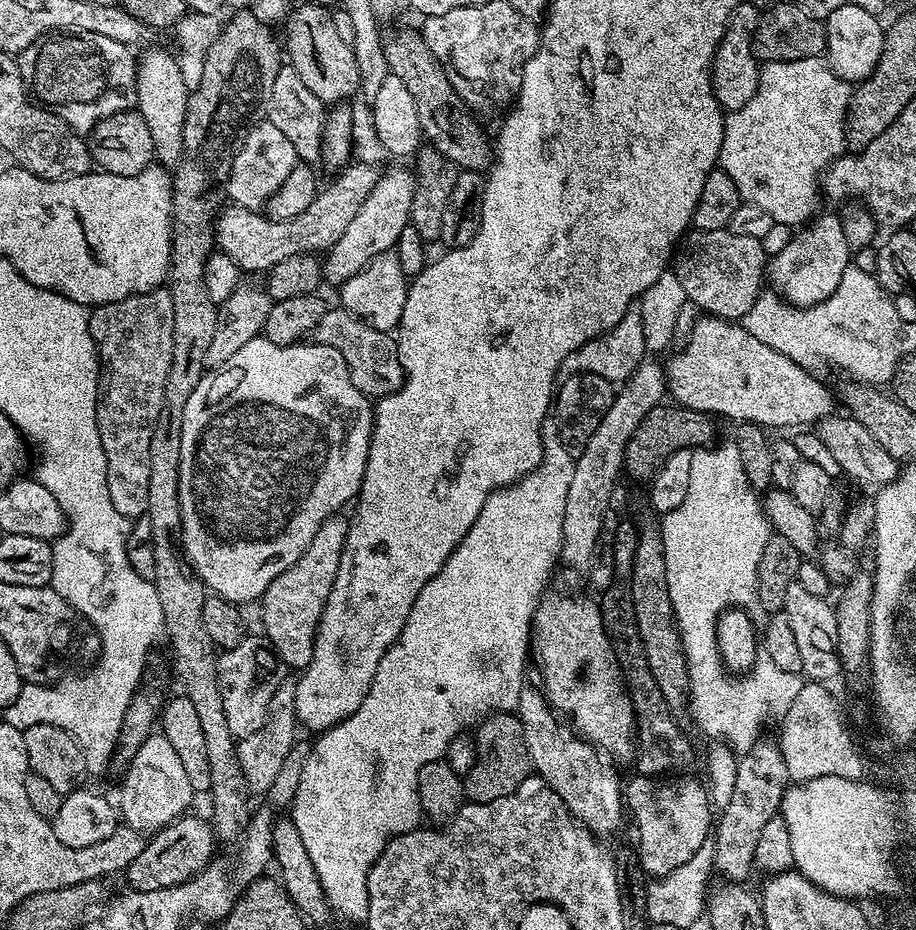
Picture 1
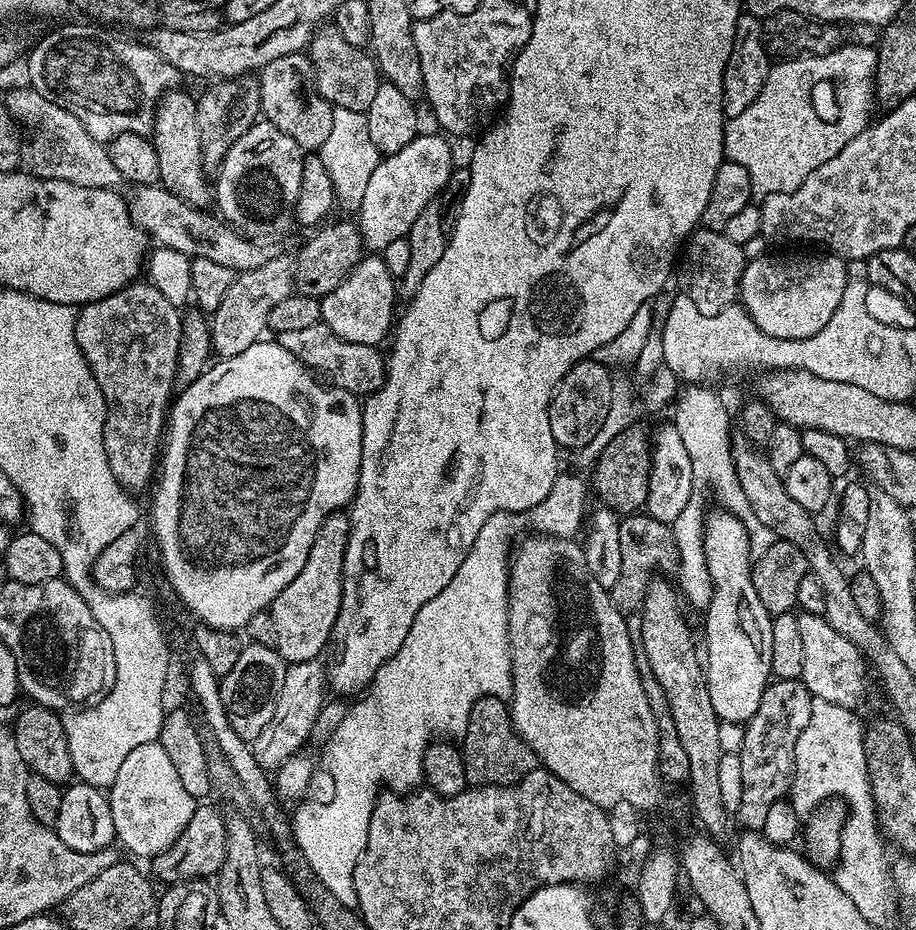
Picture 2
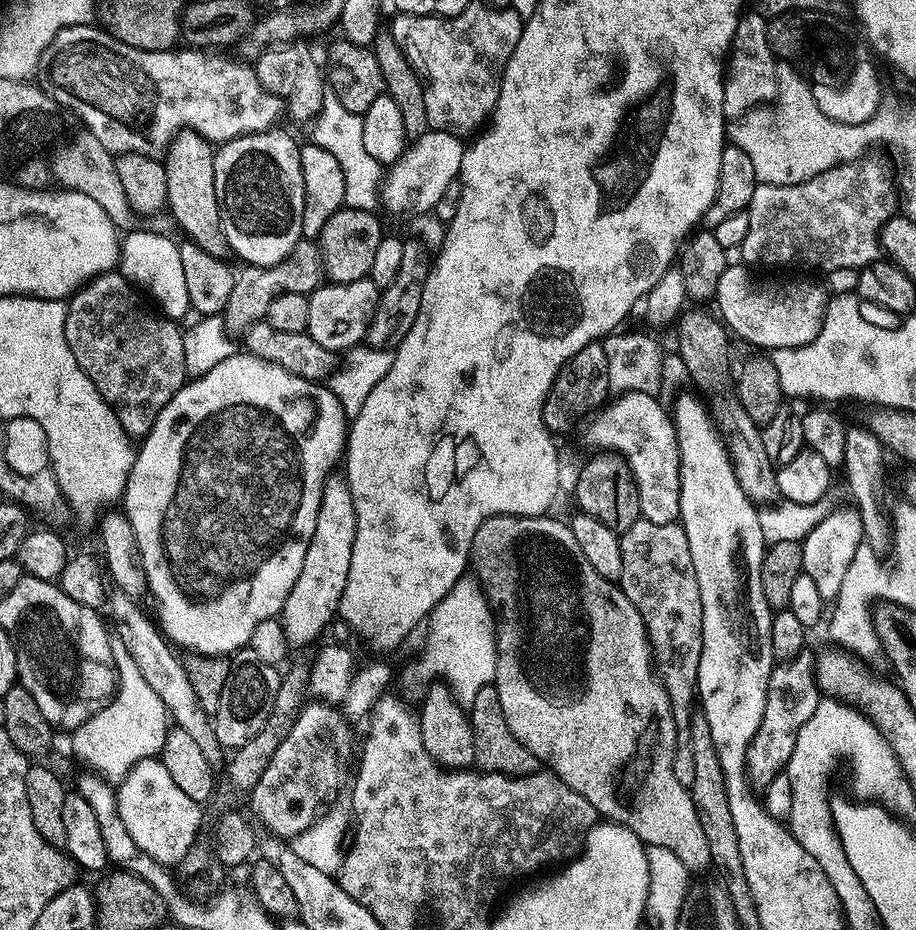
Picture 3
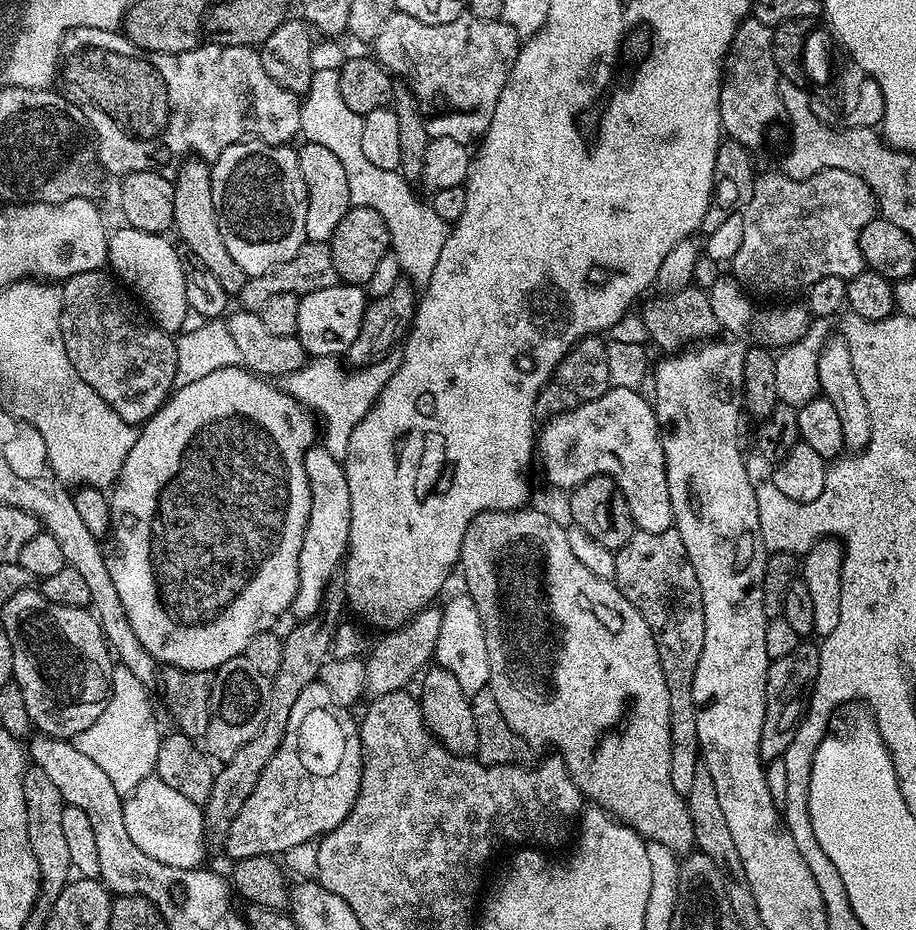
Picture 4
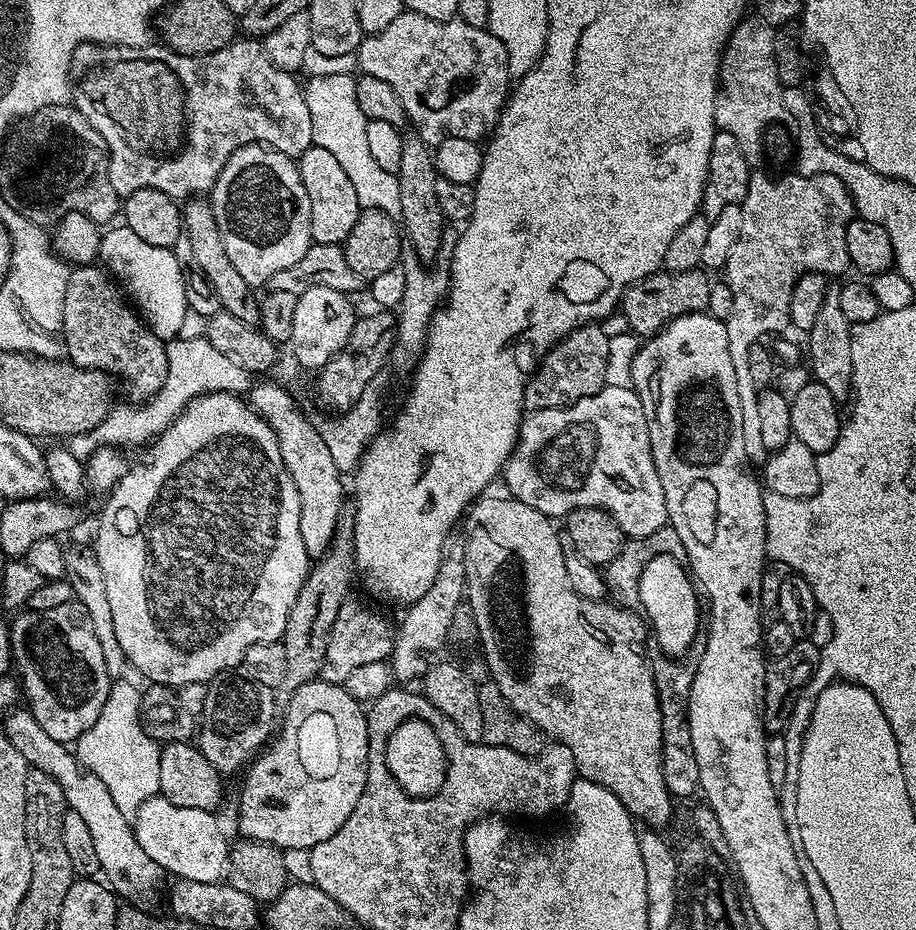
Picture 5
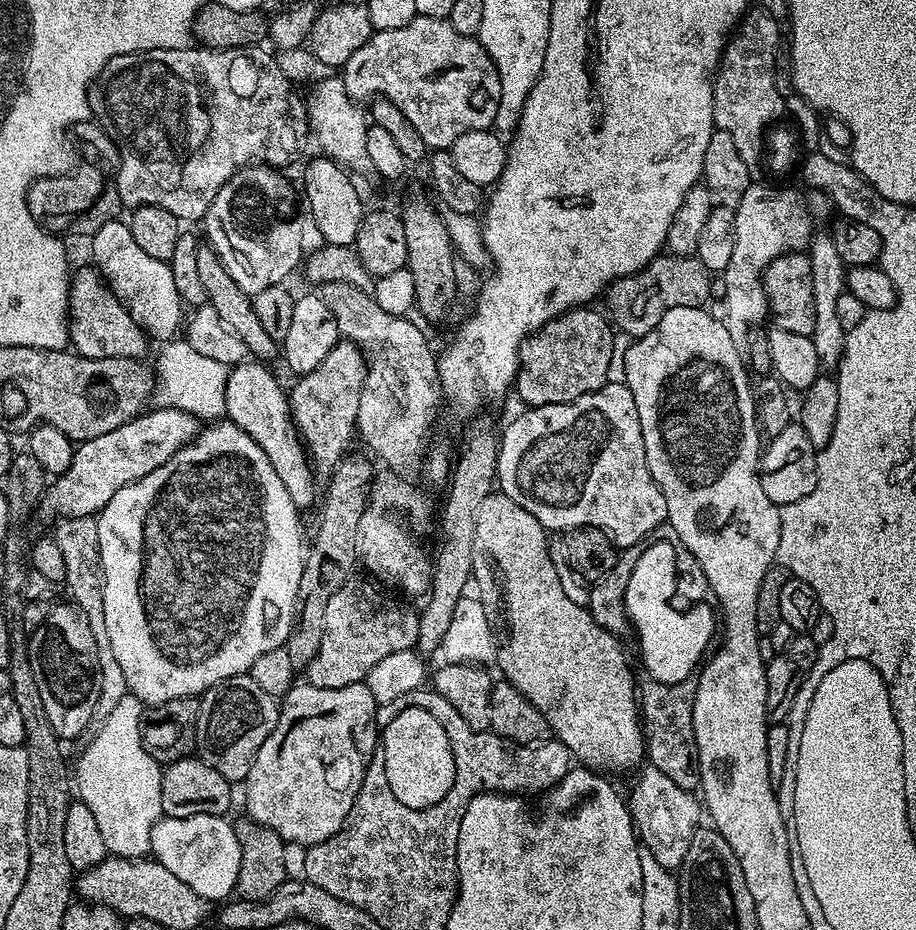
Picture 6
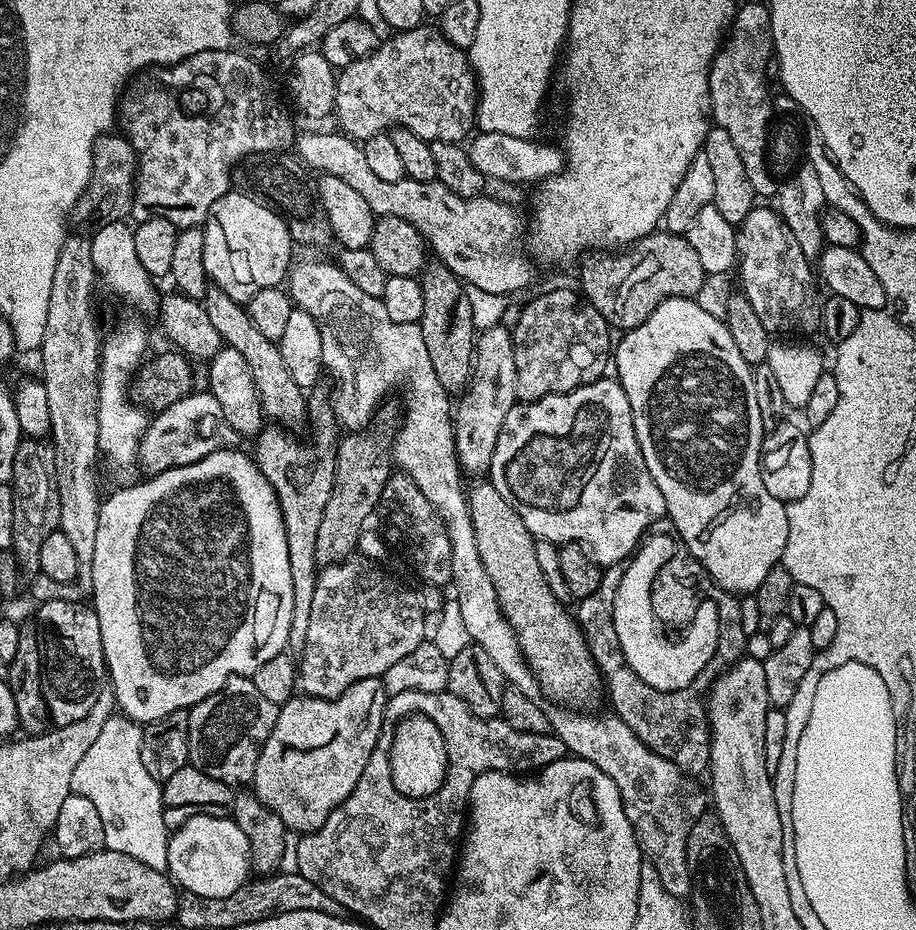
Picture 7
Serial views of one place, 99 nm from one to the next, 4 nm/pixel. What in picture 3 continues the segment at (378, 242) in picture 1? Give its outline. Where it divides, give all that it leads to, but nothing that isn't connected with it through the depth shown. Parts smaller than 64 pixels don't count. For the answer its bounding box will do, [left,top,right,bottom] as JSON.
[378,130,465,216]

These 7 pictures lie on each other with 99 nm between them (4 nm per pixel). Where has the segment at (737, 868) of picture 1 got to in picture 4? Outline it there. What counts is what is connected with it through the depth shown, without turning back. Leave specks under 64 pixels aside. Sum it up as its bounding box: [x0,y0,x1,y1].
[760,642,820,762]

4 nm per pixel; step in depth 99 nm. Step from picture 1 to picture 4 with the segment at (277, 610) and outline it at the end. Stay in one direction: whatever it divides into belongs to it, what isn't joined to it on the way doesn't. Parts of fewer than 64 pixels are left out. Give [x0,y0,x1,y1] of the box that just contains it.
[290,446,350,622]

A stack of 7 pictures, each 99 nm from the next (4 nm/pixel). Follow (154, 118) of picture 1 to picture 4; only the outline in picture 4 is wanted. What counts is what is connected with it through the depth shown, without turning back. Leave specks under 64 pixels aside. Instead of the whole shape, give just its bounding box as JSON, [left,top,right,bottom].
[174,158,248,294]

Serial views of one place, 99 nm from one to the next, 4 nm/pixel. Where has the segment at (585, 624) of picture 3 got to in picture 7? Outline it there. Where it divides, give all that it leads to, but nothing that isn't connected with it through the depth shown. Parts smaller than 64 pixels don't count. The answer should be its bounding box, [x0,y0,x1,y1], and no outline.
[467,482,602,702]

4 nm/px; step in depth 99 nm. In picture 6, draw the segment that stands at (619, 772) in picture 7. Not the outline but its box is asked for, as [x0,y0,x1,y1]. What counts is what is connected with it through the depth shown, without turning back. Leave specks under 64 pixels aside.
[626,766,702,870]

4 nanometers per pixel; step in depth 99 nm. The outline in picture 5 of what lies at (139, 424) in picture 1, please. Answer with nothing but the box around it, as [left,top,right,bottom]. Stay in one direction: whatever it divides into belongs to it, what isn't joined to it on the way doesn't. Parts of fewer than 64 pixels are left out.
[62,266,168,402]

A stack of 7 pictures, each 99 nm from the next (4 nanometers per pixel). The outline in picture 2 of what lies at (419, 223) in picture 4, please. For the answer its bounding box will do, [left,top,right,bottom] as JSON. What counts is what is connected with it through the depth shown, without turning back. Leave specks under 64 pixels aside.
[318,109,382,214]

